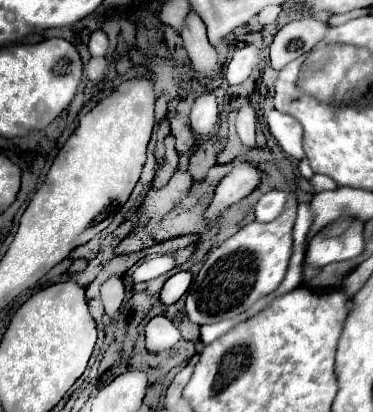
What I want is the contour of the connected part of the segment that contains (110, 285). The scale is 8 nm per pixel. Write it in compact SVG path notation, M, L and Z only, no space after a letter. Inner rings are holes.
M113 275L109 277L103 287L101 287L101 301L105 305L105 313L109 317L113 317L113 313L117 313L121 303L125 297L125 287L121 277Z

